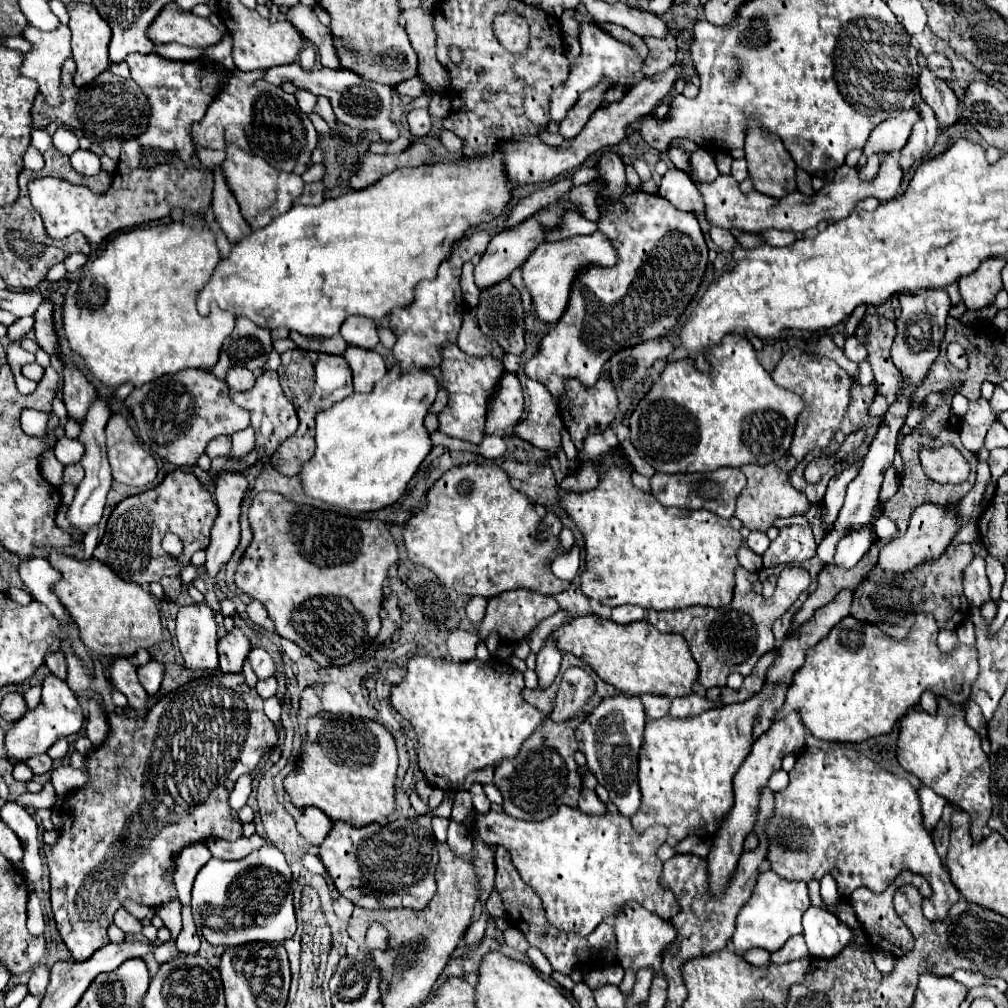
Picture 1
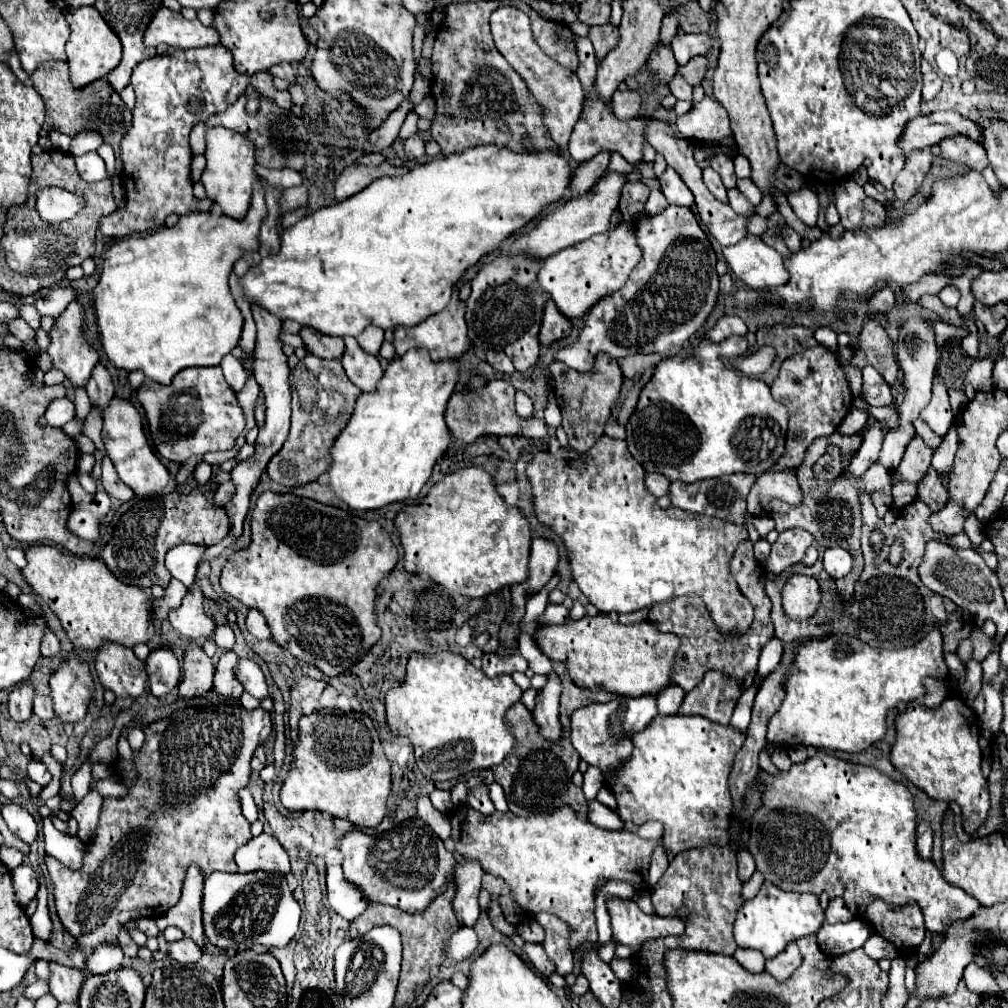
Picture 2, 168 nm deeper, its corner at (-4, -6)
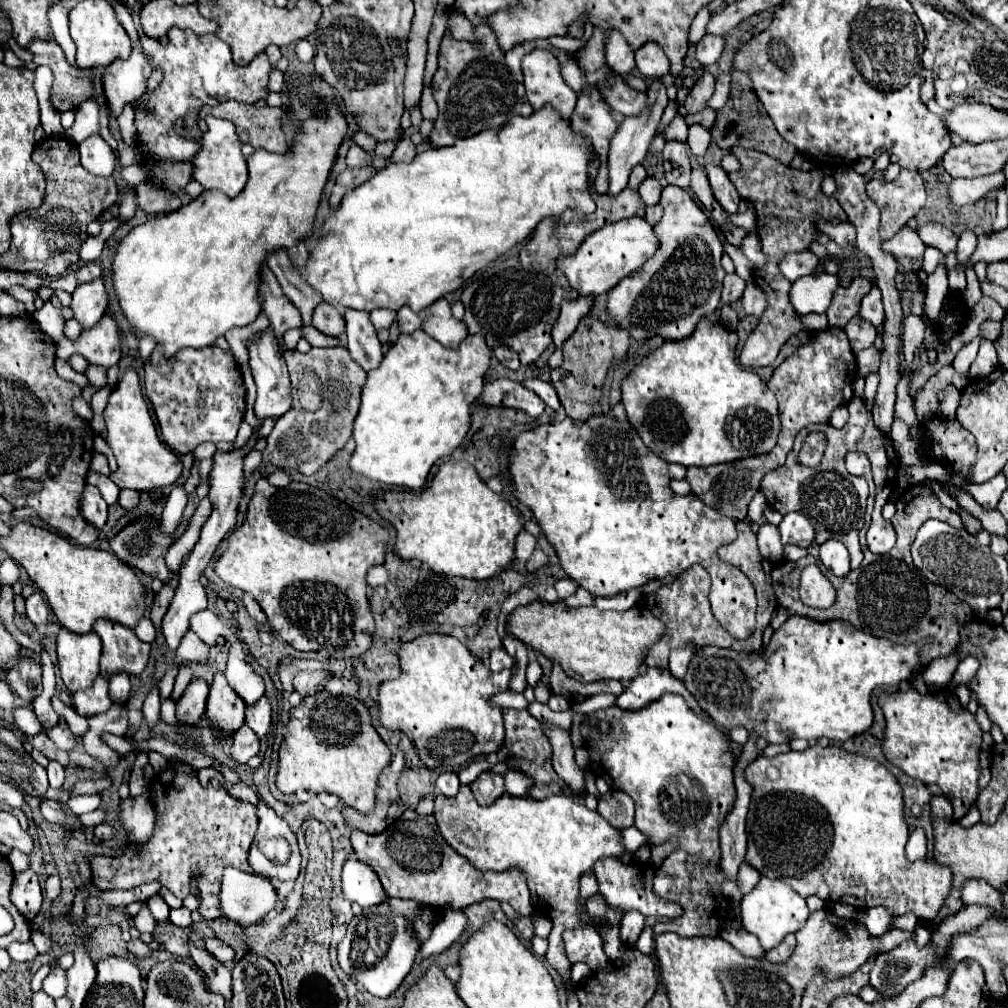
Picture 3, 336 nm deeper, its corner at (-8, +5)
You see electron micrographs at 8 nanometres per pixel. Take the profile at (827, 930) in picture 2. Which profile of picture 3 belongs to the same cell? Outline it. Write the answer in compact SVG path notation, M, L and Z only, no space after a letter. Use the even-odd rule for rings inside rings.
M868 908L866 912L860 910L856 914L856 920L862 922L872 936L884 936L892 928L892 920L896 918L894 912L888 912L888 908Z

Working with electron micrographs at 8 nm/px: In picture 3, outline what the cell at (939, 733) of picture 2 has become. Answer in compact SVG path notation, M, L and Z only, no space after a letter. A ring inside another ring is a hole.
M916 690L886 692L878 706L886 718L886 732L882 752L886 760L918 778L924 784L936 784L952 802L954 818L960 820L978 798L978 750L982 744L982 730L968 710L962 710L958 698L950 690L936 690L920 696Z

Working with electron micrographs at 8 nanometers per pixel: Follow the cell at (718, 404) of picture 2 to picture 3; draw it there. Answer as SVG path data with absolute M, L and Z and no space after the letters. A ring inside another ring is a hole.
M702 318L692 336L676 342L664 342L642 358L640 364L622 380L622 404L630 424L636 428L644 444L666 462L688 466L712 466L738 458L770 452L776 446L780 432L778 402L766 382L754 372L744 370L736 362L738 336L720 322Z

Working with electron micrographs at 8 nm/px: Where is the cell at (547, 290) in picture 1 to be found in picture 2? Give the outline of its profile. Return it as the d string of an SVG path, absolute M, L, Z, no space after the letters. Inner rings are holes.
M622 221L616 229L566 247L542 261L542 267L538 271L538 283L550 295L550 299L556 303L558 311L564 317L582 317L600 297L624 287L630 271L640 261L640 247L636 245L636 239L632 235L634 231L630 227L630 223Z

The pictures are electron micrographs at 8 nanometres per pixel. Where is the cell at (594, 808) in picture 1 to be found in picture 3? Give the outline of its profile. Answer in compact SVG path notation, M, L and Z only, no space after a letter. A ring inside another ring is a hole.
M612 790L598 800L598 812L602 818L618 830L624 830L634 824L634 804L624 792Z

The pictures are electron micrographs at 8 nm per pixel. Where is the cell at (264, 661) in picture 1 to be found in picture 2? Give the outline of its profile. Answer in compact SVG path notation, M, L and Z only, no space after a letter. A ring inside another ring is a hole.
M240 659L238 665L236 665L236 677L244 685L244 691L248 691L250 695L254 695L258 699L268 697L266 677L264 677L258 661L254 661L254 659Z

